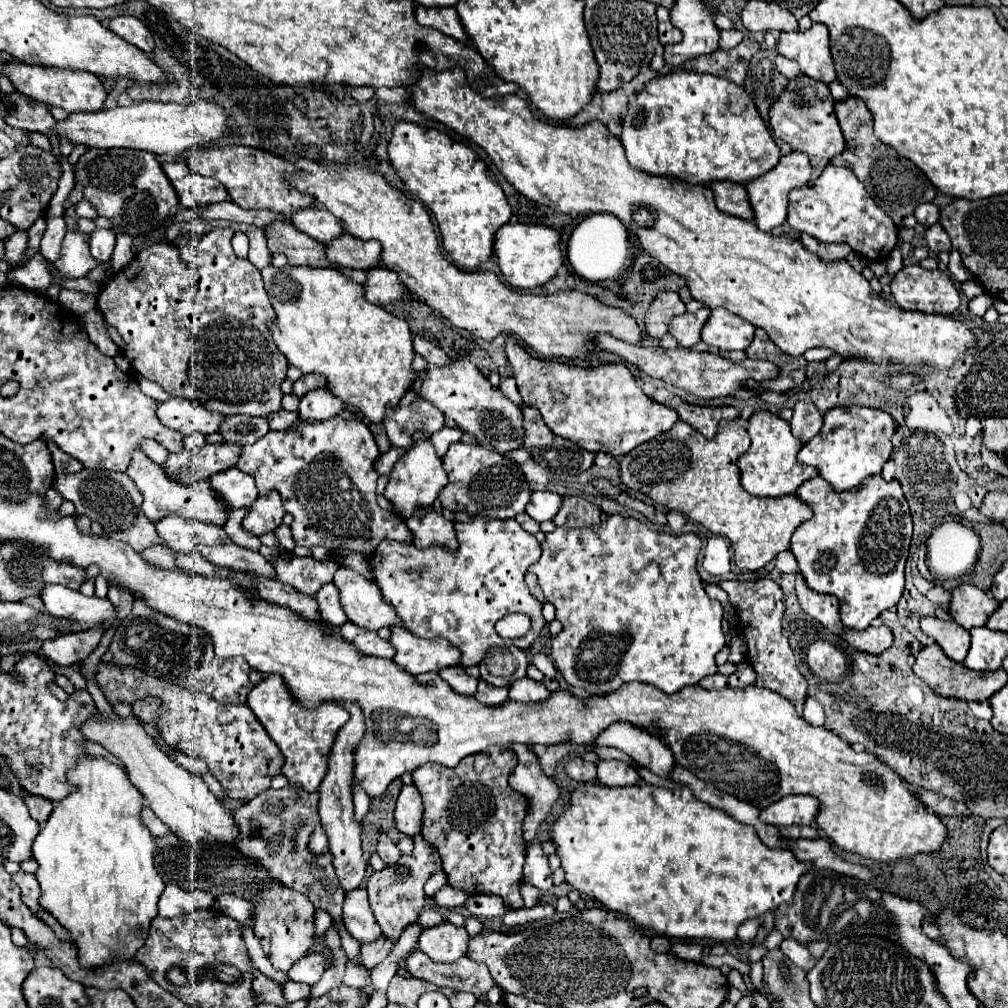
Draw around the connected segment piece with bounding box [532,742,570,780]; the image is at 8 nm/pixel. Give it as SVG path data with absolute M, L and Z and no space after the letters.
M562 742L562 744L556 744L556 746L542 746L542 744L538 744L532 750L538 756L538 762L540 762L544 774L554 780L558 762L562 762L570 754L570 744L568 742Z

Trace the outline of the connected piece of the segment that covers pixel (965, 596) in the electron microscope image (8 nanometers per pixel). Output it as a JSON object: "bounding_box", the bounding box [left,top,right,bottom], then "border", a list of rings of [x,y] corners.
{"bounding_box":[950,584,1000,630],"border":[[[960,584],[952,590],[950,600],[950,616],[964,626],[966,630],[974,626],[984,626],[988,616],[998,608],[1000,604],[992,598],[992,594],[980,590],[974,584]]]}

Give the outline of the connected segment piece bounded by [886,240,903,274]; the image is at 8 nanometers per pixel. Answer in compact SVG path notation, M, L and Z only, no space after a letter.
M900 240L897 245L893 248L892 252L890 252L890 256L888 256L888 274L896 274L900 268L903 267L903 257L902 252L899 249Z

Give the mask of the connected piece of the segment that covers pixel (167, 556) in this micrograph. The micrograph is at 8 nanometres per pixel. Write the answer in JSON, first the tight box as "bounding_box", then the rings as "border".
{"bounding_box":[142,546,178,568],"border":[[[154,546],[154,548],[146,548],[144,552],[142,552],[142,556],[144,556],[144,560],[148,560],[150,564],[158,564],[160,568],[176,568],[178,564],[176,564],[176,560],[174,560],[174,556],[176,556],[176,552],[172,550],[172,548],[168,548],[168,546]]]}

